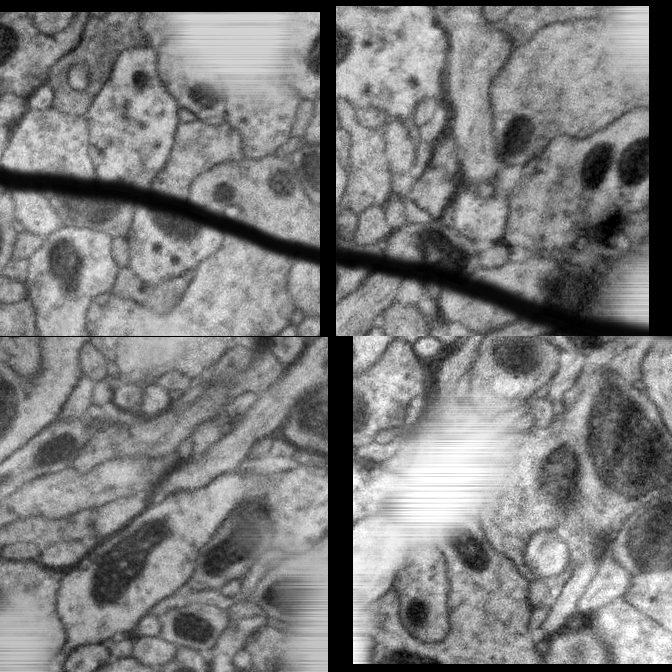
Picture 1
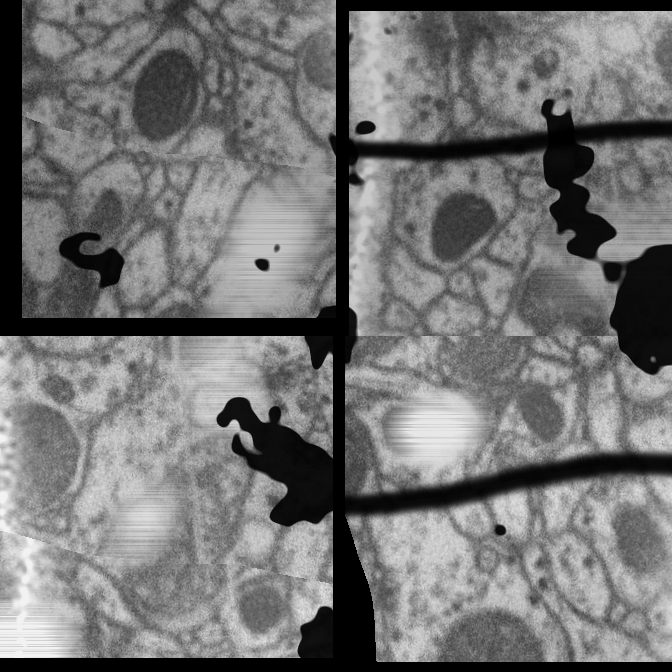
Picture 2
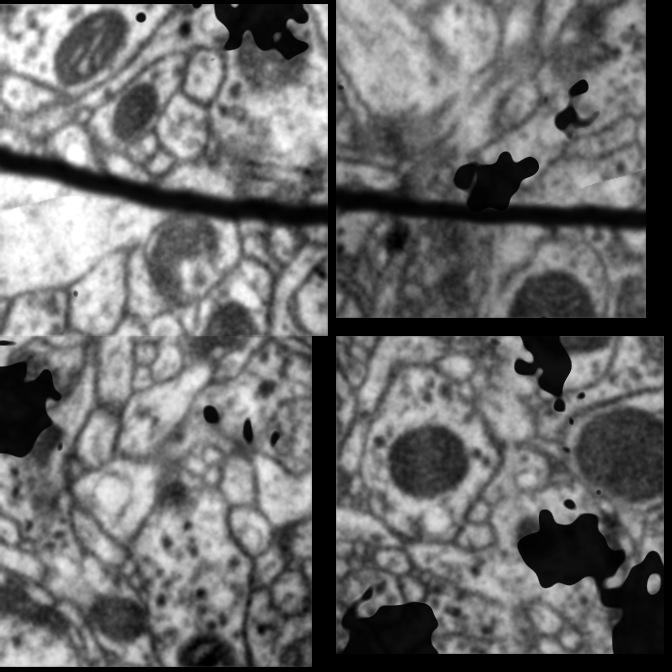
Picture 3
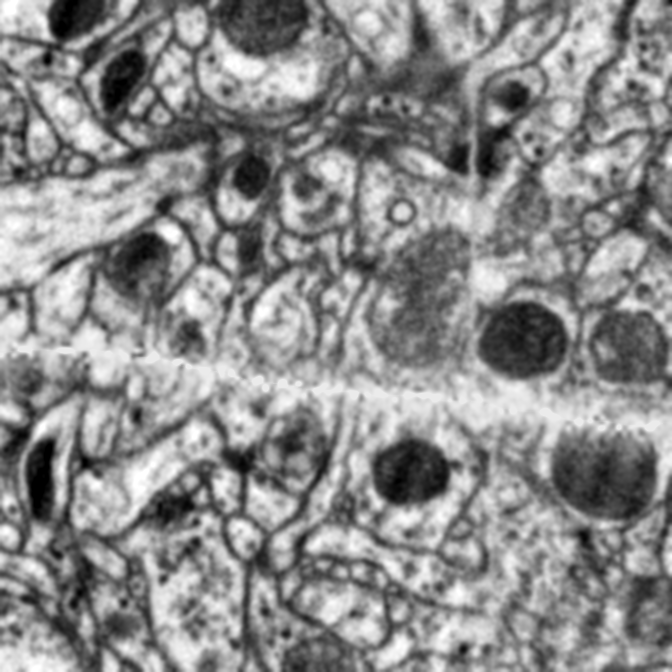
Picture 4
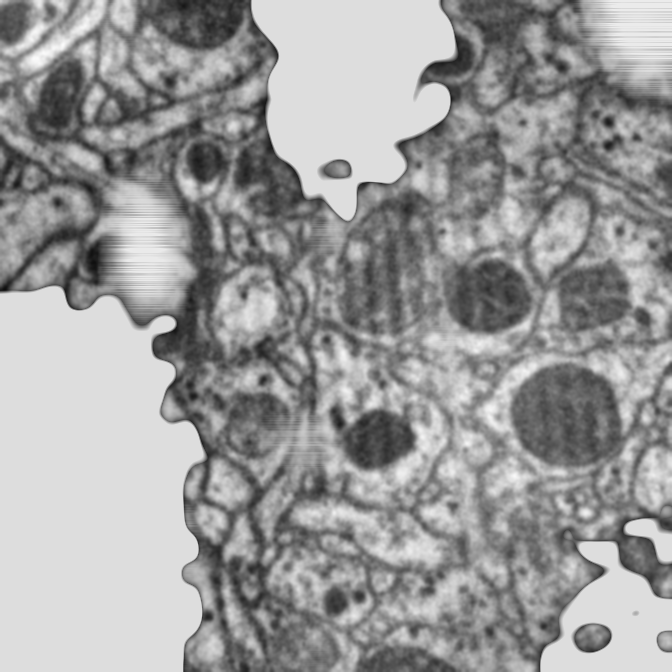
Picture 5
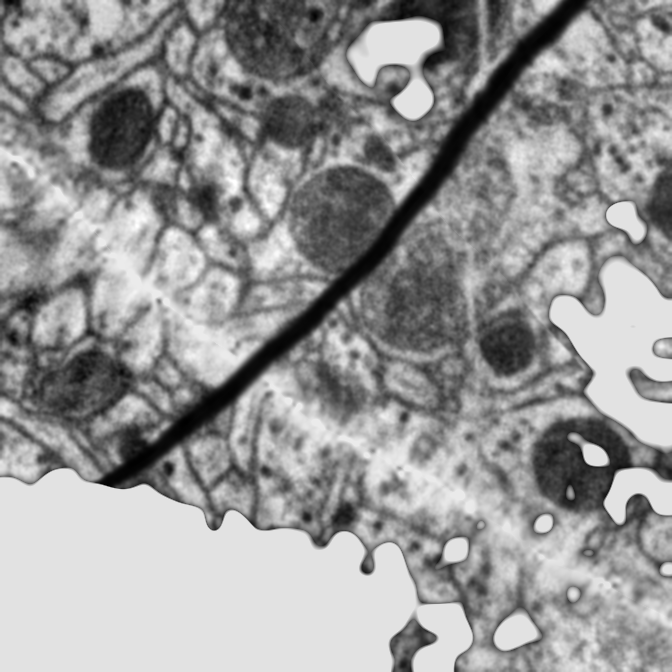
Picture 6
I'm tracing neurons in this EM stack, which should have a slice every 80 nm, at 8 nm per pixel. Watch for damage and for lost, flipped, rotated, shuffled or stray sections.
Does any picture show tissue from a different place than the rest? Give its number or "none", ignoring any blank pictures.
1

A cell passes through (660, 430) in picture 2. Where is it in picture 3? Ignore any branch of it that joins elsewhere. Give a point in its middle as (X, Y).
(237, 483)

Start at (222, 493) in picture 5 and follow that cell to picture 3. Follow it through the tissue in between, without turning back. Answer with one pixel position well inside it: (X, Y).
(284, 498)

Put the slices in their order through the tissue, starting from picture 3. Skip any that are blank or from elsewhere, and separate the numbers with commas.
3, 4, 5, 6, 2

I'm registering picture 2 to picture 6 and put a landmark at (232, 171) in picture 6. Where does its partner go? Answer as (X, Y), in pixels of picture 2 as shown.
(280, 114)

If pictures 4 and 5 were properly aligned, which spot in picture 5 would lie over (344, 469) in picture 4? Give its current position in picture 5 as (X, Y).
(310, 446)

